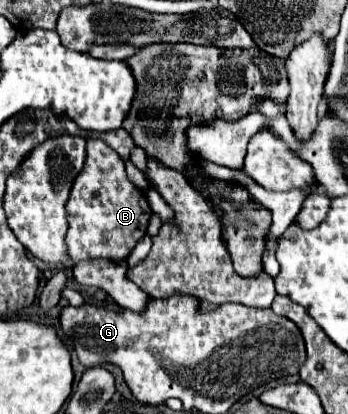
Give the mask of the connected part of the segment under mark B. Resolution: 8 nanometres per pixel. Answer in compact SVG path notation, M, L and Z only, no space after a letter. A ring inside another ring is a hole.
M87 139L87 163L83 165L83 171L75 177L75 183L71 185L71 195L67 199L67 255L73 261L73 265L81 261L113 261L121 263L129 257L129 253L135 249L135 245L145 237L147 225L153 211L143 195L141 189L137 189L125 175L125 163L123 159L101 139Z

